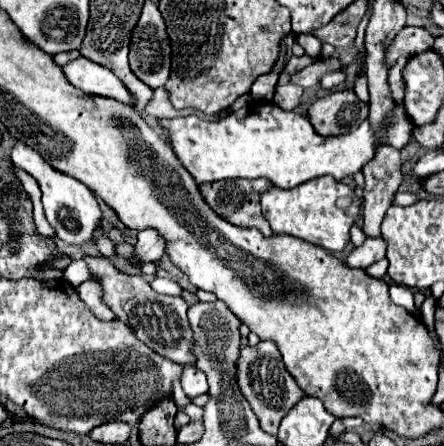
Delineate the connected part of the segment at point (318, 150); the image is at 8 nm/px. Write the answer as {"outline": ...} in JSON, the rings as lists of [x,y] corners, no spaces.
{"outline":[[[259,102],[237,112],[229,112],[217,122],[201,120],[197,116],[163,120],[163,130],[171,140],[173,152],[197,184],[225,178],[267,178],[279,188],[295,188],[325,174],[335,180],[355,176],[369,160],[373,160],[379,144],[403,150],[413,136],[413,126],[405,118],[401,104],[395,104],[379,126],[379,132],[375,132],[369,120],[365,120],[351,134],[321,136],[305,114],[285,112],[275,104]]]}

